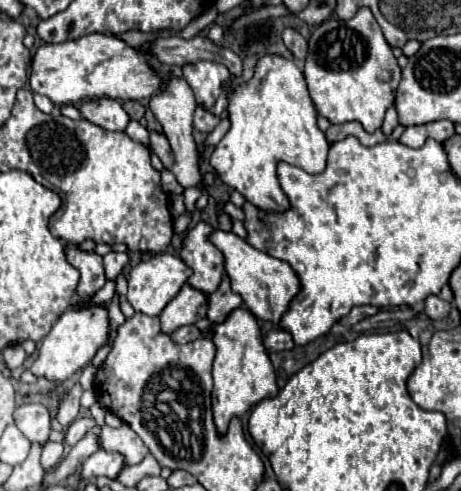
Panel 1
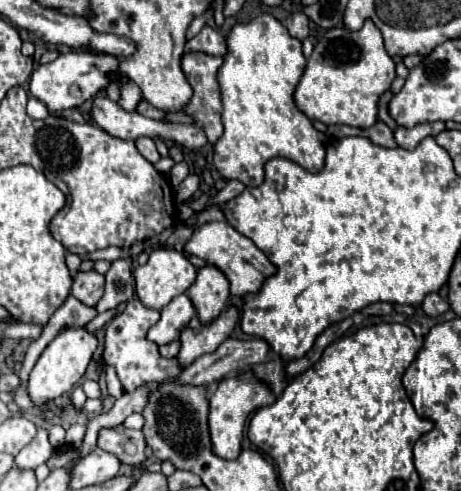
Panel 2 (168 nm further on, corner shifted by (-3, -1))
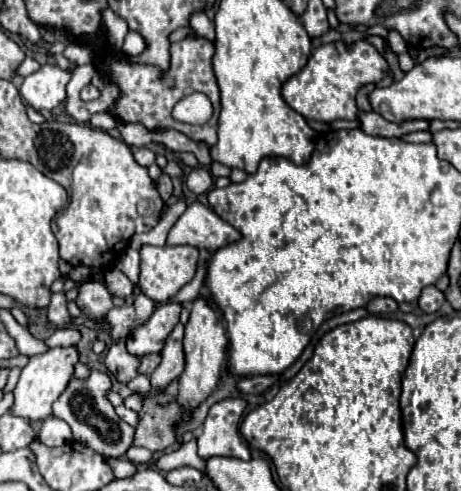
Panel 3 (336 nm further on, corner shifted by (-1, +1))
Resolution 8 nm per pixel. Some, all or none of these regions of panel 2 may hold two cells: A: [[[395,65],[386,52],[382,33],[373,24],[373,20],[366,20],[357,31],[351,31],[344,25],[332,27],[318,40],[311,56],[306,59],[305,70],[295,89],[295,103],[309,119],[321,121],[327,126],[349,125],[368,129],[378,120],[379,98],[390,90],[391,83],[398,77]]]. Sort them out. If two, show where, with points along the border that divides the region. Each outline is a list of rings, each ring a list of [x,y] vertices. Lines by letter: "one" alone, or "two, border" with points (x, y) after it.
A: one

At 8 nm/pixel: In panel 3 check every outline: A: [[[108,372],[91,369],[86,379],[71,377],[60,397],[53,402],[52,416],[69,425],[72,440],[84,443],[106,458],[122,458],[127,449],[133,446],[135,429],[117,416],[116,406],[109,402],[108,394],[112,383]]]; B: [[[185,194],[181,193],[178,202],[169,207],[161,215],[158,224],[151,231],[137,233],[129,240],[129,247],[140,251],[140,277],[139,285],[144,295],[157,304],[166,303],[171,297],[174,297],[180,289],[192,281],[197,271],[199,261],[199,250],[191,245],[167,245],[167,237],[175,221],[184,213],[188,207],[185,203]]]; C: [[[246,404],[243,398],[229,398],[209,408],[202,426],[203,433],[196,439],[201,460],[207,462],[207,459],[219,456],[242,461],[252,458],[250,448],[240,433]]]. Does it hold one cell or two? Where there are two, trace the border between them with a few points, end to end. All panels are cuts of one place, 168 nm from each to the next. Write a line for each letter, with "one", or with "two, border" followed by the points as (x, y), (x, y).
A: one
B: two, border (166, 244), (157, 246), (145, 243), (140, 250)
C: one

